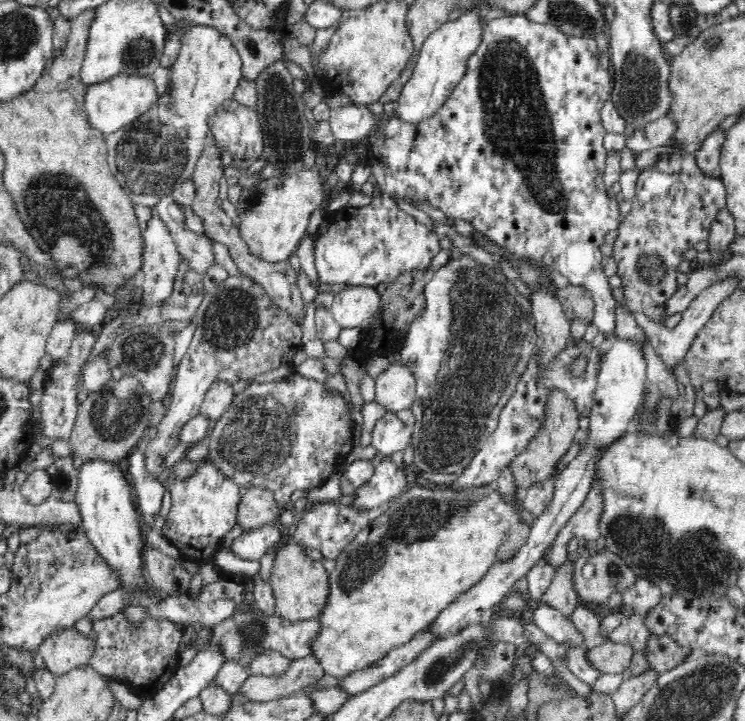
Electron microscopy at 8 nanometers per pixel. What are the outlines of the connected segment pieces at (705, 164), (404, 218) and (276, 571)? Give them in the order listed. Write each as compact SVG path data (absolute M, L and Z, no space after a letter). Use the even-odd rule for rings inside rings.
M720 128L720 131L713 131L707 138L704 147L698 152L696 160L700 169L712 178L722 179L722 167L720 167L721 155L729 142L729 134L726 128Z
M375 193L372 202L362 208L345 207L342 212L330 214L315 236L315 269L322 282L346 284L346 286L375 287L378 284L390 284L401 274L420 270L432 274L432 260L440 252L442 242L438 232L418 224L415 218L398 208L395 200L386 194Z
M294 540L278 549L270 583L278 616L287 622L320 619L330 601L331 581L322 560L312 560L303 554L302 546L294 543Z

